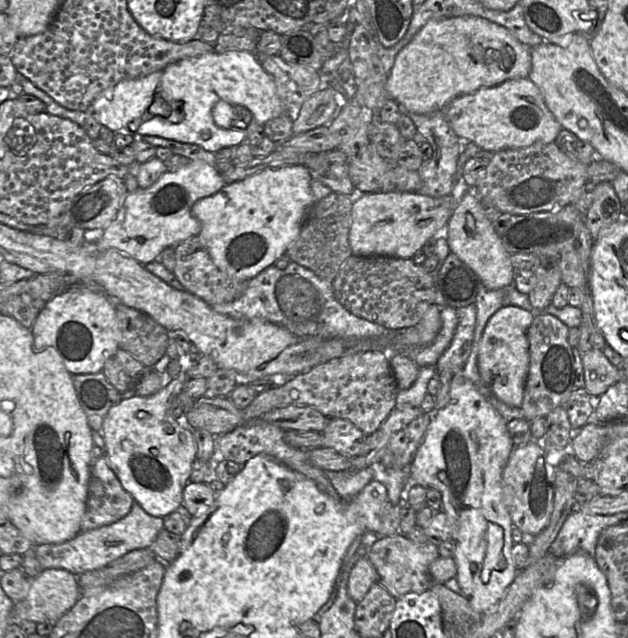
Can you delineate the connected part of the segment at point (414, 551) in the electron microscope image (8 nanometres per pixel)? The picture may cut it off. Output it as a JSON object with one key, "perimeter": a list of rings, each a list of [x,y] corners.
{"perimeter":[[[398,533],[388,537],[380,537],[368,550],[367,558],[379,575],[379,583],[396,599],[409,592],[423,593],[431,590],[434,581],[429,567],[439,556],[438,546],[428,542],[416,545],[405,535]]]}

